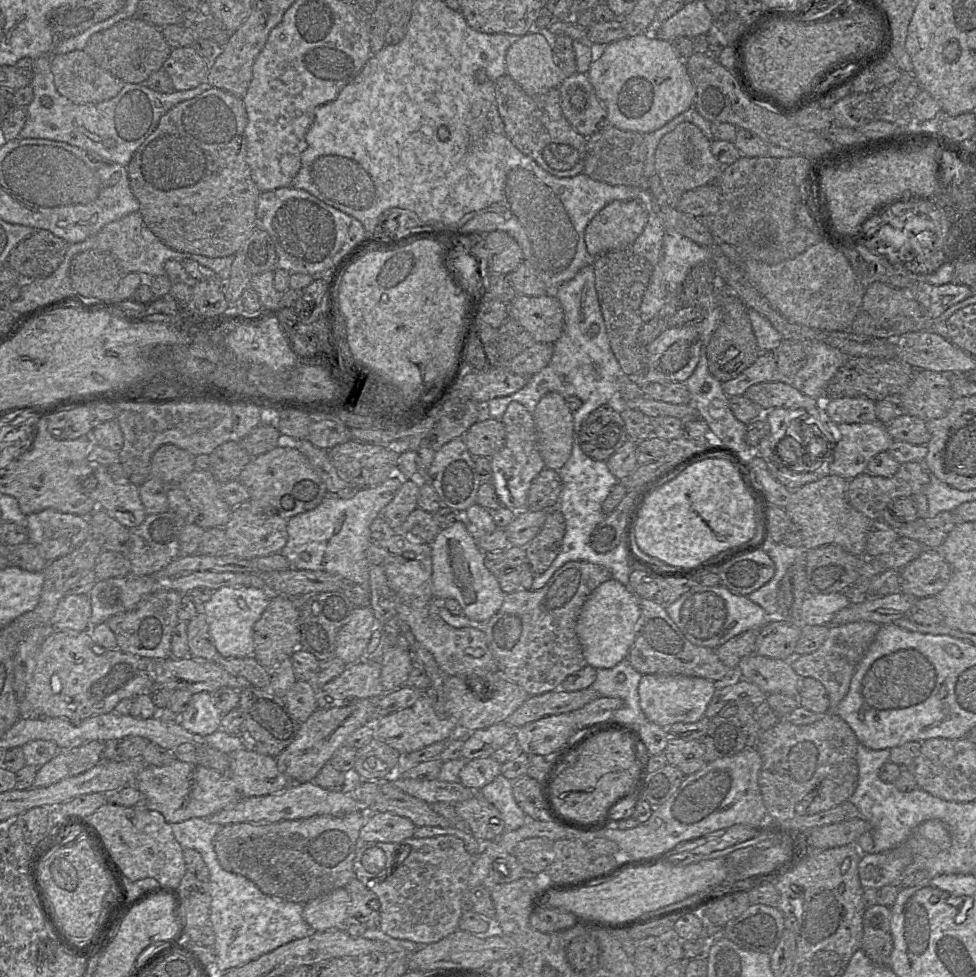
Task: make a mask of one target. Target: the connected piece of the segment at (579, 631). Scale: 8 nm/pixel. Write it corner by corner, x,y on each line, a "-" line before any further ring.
613,578
599,585
585,602
576,624
576,634
587,665
608,669
627,659
639,618
639,597
630,587

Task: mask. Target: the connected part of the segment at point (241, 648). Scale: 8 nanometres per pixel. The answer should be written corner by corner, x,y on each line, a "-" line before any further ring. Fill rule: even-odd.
221,587
216,591
214,591
212,597
202,605
201,611
206,617
207,624
210,630
210,635
213,639
213,644
220,655
224,657
235,657
235,658
253,656
254,653
253,627
261,617
262,613
265,611
266,607
268,606
270,602
270,594
277,594
277,593
269,593
268,590
262,590
254,587

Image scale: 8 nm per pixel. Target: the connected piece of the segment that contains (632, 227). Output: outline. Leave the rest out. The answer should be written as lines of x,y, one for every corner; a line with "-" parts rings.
638,199
608,204
585,229
588,253
595,258
606,252
630,249
643,232
647,219
648,212

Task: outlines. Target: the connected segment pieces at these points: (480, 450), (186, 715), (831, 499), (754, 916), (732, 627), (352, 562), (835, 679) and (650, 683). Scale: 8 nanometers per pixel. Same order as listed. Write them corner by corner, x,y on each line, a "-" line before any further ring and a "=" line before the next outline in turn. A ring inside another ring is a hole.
483,416
466,431
462,439
472,456
491,458
503,448
506,431
501,419
=
198,692
193,694
190,706
181,714
181,725
205,737
220,729
222,716
212,693
=
825,473
818,480
791,490
789,502
784,509
791,522
801,528
804,549
836,544
853,555
865,557
868,524
872,520
848,503
847,483
848,481
840,476
=
753,904
737,918
727,922
723,935
742,949
771,954
780,941
784,931
784,917
776,906
=
694,585
667,605
666,611
692,644
712,649
747,630
760,630
772,618
748,596
733,593
723,585
=
394,475
375,487
354,490
350,498
327,495
316,508
288,520
288,540
280,553
290,562
291,568
325,571
369,588
370,563
366,558
366,550
372,542
370,524
382,515
382,510
394,498
403,480
399,475
=
867,621
830,625
825,641
816,651
791,659
791,665
800,678
814,678
825,687
830,699
830,711
835,710
846,696
852,676
880,627
877,623
=
644,674
639,683
640,707
648,721
662,728
674,723
694,723
705,711
718,690
718,685
706,678
685,675

